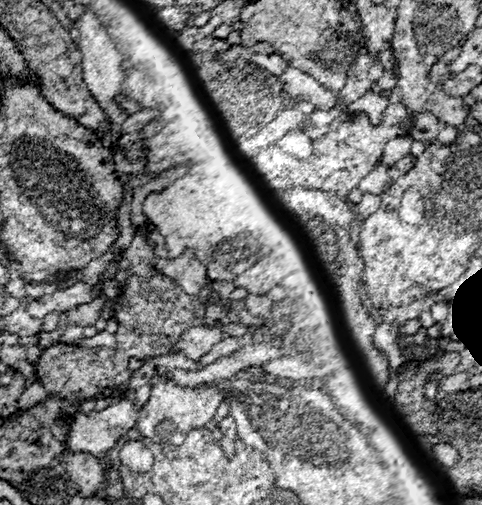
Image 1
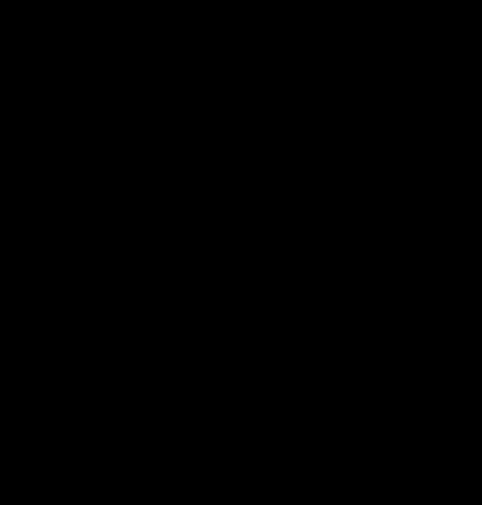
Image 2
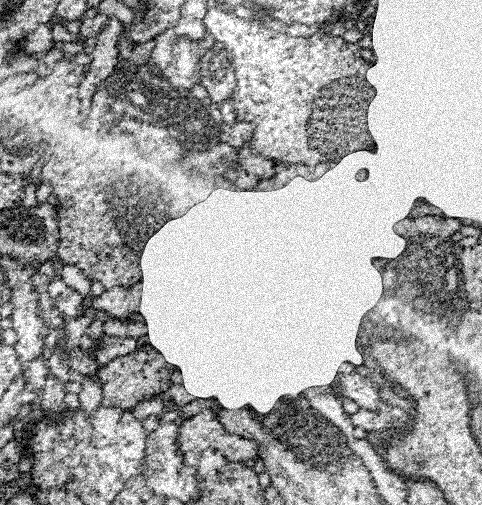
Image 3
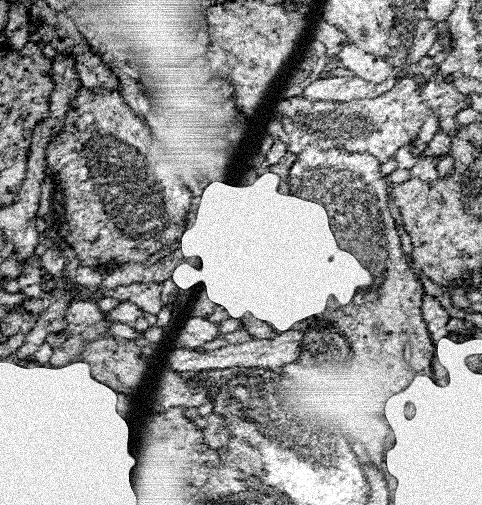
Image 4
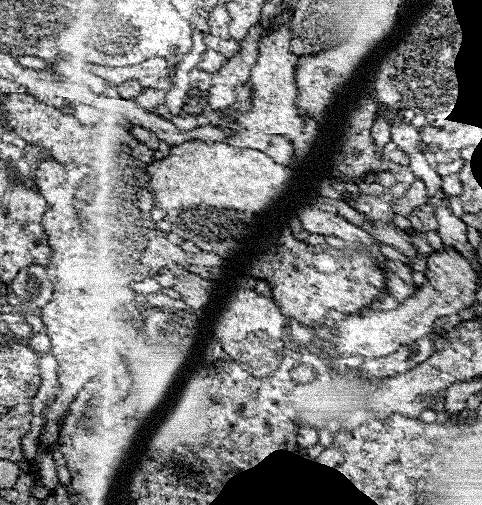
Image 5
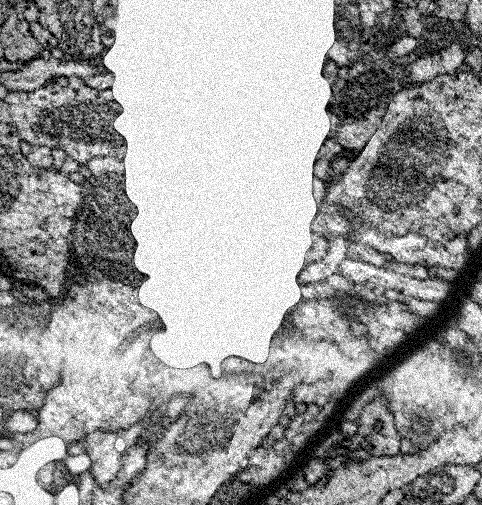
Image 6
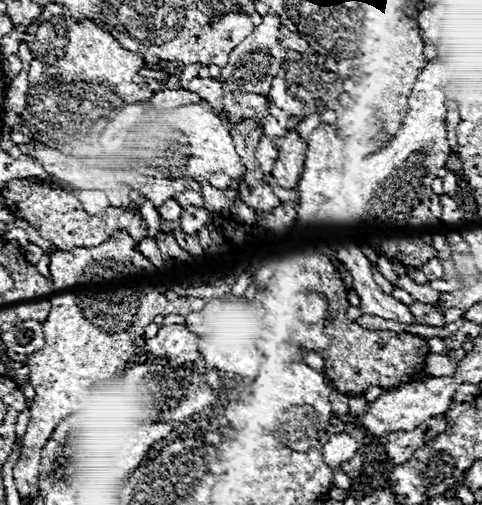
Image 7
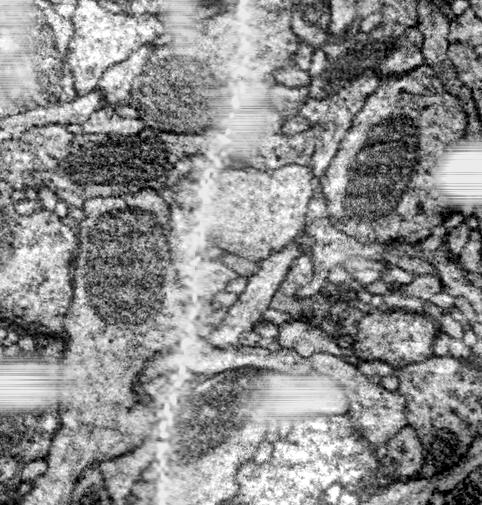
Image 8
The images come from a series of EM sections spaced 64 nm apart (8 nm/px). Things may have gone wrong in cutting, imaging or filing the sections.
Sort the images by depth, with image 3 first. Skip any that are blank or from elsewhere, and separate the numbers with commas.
3, 6, 8, 4, 1, 7, 5

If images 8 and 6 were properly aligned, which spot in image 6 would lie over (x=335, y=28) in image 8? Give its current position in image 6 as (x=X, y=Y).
(x=366, y=46)

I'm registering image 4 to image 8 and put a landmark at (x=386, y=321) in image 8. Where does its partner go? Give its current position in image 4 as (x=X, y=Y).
(x=140, y=345)

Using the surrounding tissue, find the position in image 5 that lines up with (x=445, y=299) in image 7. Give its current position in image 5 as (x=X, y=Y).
(x=383, y=207)

